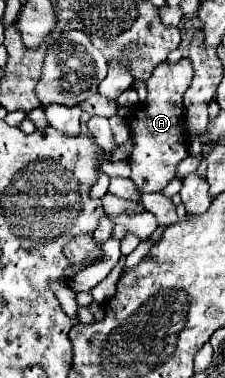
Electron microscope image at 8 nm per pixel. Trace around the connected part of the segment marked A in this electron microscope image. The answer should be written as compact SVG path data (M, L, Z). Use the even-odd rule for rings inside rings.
M191 59L179 63L161 63L155 67L147 85L147 103L131 109L129 129L135 133L135 145L129 157L131 179L143 193L161 191L173 177L177 163L187 157L187 129L183 121L183 93L187 91L193 77Z

